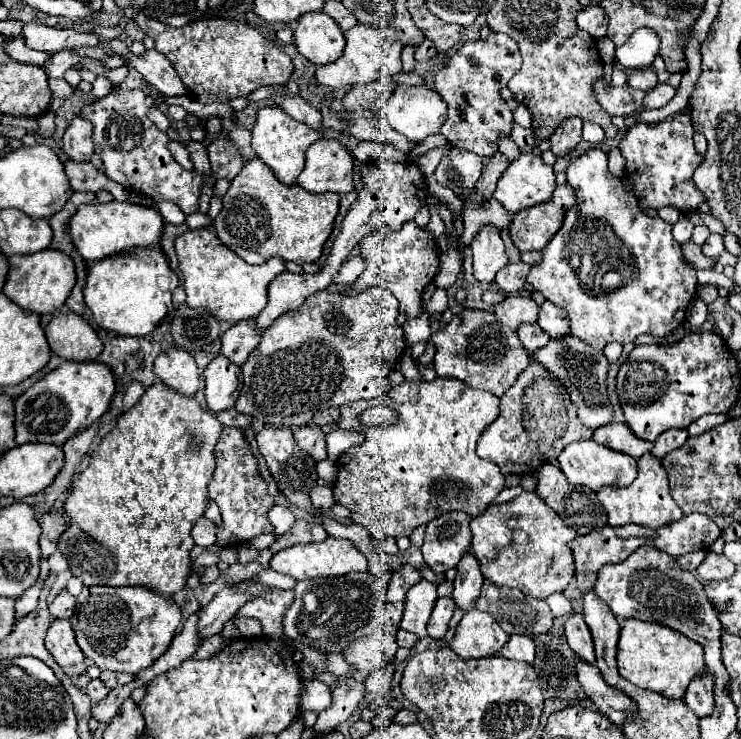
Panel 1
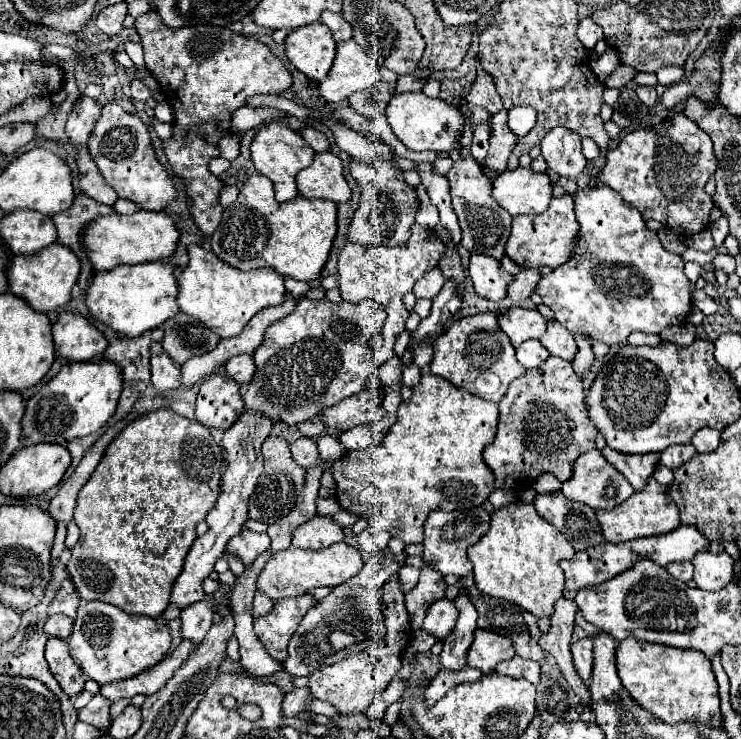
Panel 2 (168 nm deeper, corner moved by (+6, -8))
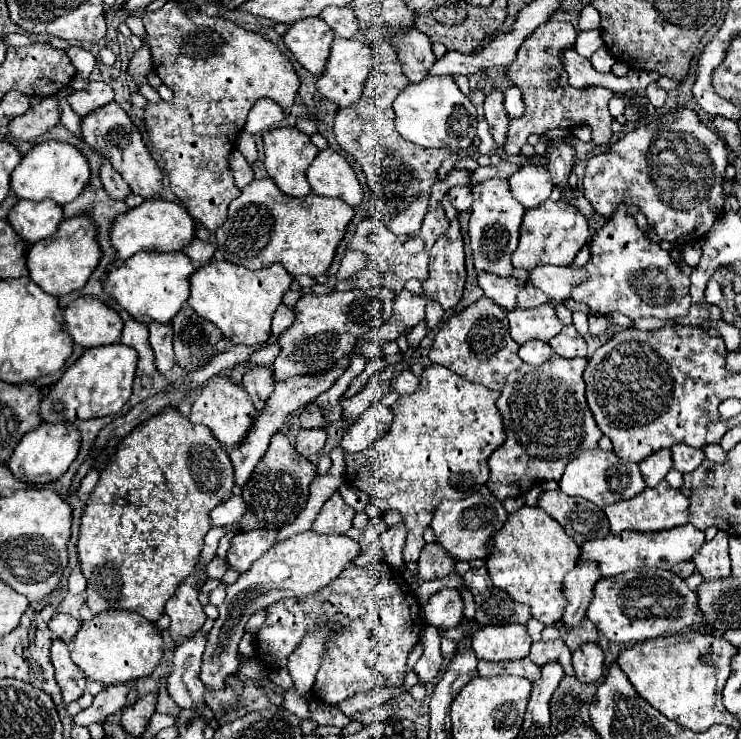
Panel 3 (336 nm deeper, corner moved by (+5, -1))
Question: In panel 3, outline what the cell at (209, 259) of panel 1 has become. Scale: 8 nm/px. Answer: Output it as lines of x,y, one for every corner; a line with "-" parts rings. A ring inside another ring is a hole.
210,259
208,265
196,269
190,275
190,297
188,305
204,319
212,321
228,339
234,343
258,345
264,343
270,335
272,313
282,303
284,293
290,289
292,275
278,263
268,269
250,271
228,261

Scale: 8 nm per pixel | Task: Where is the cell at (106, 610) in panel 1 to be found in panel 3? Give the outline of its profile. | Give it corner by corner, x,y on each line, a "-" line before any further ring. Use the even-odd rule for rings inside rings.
108,609
88,621
82,621
72,641
72,661
84,671
86,677
102,685
110,683
132,683
140,677
150,675
164,653
164,641
152,621
146,621
140,613
130,609

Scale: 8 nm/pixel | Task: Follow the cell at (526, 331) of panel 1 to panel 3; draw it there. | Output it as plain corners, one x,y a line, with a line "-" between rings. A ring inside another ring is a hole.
526,341
526,345
520,345
518,355
520,355
520,359
522,359
524,363
542,365
544,361
550,359
552,349
550,349
548,343
542,343
542,341

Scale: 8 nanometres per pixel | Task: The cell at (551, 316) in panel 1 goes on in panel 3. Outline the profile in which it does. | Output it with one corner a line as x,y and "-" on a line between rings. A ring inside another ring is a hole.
566,325
562,329
562,333
558,333
558,337
552,337
548,341
548,345
552,347
552,351
560,357
572,359
572,357
586,357
586,341
578,335
578,331
574,329
574,325

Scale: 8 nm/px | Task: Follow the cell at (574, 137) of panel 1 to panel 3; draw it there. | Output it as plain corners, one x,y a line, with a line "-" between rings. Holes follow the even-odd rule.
560,143
550,147
550,157
548,157
548,171
554,177
554,185
560,189
568,187
568,175
572,173
576,149
568,143

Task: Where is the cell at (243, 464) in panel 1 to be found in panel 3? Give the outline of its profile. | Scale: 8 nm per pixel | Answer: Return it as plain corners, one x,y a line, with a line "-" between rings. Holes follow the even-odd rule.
256,529
256,531
248,531
248,533
236,533
230,541
230,549
228,549
228,557
226,557
228,565
234,567
238,573
244,573
274,543
276,543
274,529
266,529
266,531

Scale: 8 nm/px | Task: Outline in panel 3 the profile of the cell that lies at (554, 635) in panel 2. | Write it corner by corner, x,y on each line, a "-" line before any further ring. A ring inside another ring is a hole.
578,561
576,567
564,577
562,595
566,597
566,609
560,617
560,623
566,629
574,629
584,621
592,599
592,587
598,579
600,573
592,561

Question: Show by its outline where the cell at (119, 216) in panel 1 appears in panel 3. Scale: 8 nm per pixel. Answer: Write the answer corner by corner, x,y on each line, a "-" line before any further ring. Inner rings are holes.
152,199
144,201
142,205
128,209
114,221
114,229
110,229
110,243
116,251
116,263
124,263
128,257
136,255
138,251
180,251
186,247
194,237
194,219
188,211
170,201

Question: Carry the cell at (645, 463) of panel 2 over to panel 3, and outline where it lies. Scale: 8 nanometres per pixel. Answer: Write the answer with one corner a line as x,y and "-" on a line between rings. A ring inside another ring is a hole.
660,449
658,453
654,453
654,457
646,457
646,461
638,463
638,467
648,487
658,485
666,477
666,473
672,469
670,449

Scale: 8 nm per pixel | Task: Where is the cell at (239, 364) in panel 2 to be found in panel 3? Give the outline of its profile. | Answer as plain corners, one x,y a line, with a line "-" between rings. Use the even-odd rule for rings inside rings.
252,365
246,369
242,377
242,385
248,391
254,407
260,411
266,403
266,399
274,391
274,381
272,381
272,371
266,365

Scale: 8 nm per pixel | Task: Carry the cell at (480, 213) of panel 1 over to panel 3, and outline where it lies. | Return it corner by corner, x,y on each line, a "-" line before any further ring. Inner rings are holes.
472,177
468,181
468,187
472,189
472,213
468,221
468,235
470,235
470,247
474,257
474,267
492,271
498,275
512,275
512,251
518,245
518,229
522,223
524,207
518,205
518,201
510,195
506,187
506,179
488,179
482,183
474,183

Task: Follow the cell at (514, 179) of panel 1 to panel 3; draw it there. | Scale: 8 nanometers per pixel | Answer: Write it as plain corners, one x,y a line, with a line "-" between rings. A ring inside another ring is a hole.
524,165
514,175
508,177
510,193
518,199
526,209
538,207
552,193
552,179
546,167
540,165

